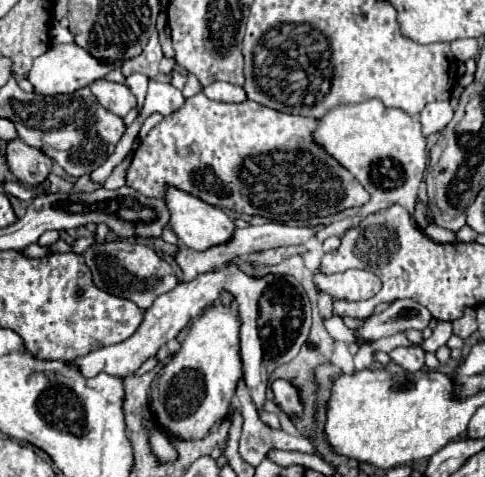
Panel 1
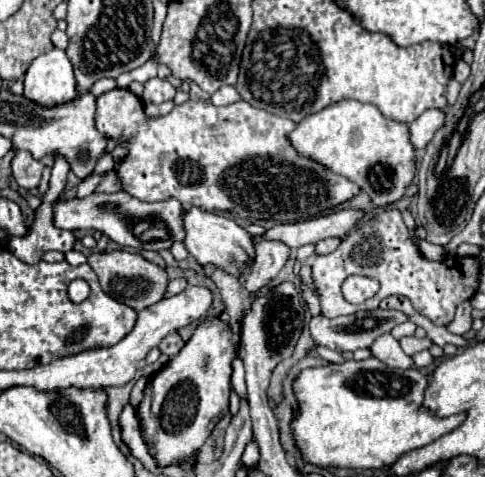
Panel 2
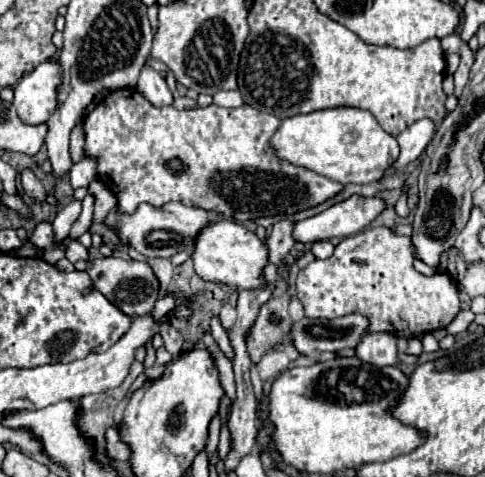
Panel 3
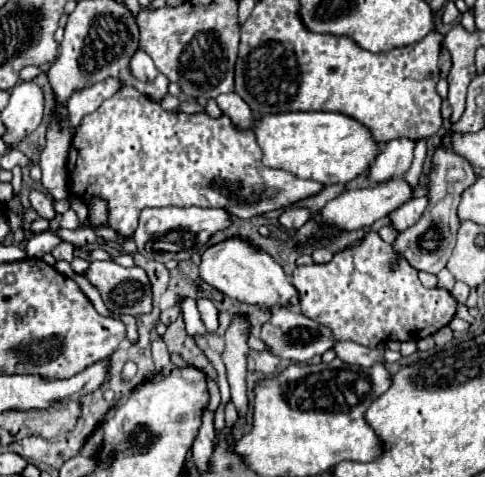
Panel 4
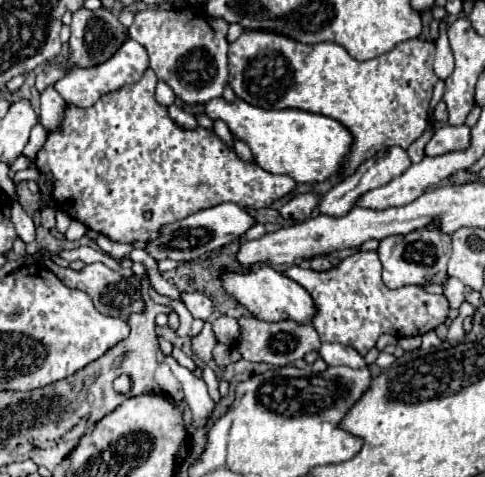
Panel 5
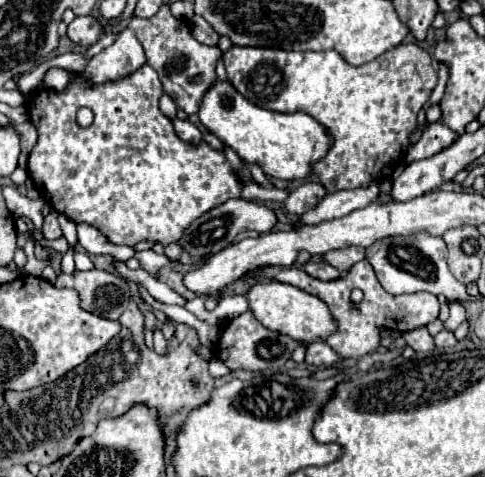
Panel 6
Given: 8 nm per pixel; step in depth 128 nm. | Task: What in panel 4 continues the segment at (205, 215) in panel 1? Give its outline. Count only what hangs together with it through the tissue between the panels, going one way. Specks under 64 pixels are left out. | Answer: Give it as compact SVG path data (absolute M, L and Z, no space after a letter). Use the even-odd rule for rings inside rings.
M232 236L206 248L200 262L200 278L230 298L236 298L246 304L258 304L262 308L298 302L298 292L292 282L288 282L288 276L284 274L282 266L274 262L268 252L264 252L242 236Z

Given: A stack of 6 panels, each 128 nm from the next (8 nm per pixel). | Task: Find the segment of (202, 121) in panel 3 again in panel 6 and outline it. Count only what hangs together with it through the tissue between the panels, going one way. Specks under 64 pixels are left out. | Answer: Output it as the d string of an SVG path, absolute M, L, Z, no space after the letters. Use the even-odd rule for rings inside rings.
M148 64L116 82L72 82L62 94L38 90L34 92L34 100L28 96L32 106L26 102L26 108L32 124L38 128L38 142L28 156L28 176L56 212L76 224L86 222L98 228L114 244L134 246L136 242L148 240L168 246L176 242L198 216L230 198L242 196L244 182L220 150L208 146L204 140L190 144L176 136L170 118L158 108L160 96L162 84ZM82 106L94 112L94 122L88 128L76 124L76 112Z

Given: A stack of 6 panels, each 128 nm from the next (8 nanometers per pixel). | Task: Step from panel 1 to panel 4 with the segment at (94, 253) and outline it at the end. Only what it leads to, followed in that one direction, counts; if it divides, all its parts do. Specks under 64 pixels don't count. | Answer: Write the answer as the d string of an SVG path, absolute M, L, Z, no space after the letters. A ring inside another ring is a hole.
M96 260L90 264L90 268L84 272L84 276L98 288L106 308L112 314L142 316L142 314L148 314L152 310L152 286L148 284L148 274L140 266L124 268L112 260L104 260L104 262Z

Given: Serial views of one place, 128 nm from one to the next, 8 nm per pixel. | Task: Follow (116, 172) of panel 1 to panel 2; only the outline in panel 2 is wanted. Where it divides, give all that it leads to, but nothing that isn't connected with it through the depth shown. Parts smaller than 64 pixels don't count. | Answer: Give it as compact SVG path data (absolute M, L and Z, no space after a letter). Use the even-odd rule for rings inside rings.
M110 172L98 186L98 192L118 192L122 190L122 184L118 180L118 174L116 172Z

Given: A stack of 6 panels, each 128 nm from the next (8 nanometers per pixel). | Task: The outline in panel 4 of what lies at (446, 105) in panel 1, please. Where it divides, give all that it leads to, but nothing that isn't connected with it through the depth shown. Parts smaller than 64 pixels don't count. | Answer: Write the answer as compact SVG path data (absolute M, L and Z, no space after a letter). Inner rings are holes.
M396 138L382 146L376 162L370 166L368 176L372 182L386 182L392 178L400 178L414 160L414 148L418 140Z

